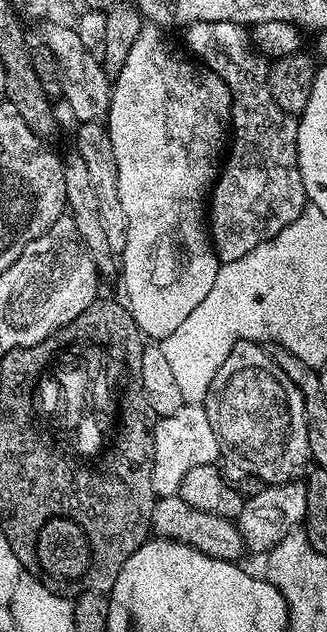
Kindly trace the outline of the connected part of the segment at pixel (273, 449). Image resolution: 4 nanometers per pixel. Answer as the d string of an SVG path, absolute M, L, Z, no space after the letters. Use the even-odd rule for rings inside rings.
M250 340L236 343L226 362L218 366L203 406L210 414L223 459L233 460L239 471L262 478L265 485L286 484L305 475L310 442L304 399L298 386L286 378L261 345Z

